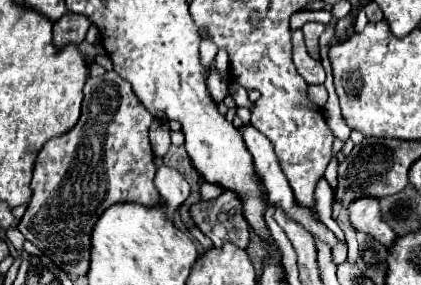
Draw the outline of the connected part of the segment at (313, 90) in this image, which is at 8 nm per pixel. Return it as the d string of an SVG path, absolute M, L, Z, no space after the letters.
M310 85L310 99L318 105L318 107L324 107L326 105L326 99L328 99L328 91L324 85Z

